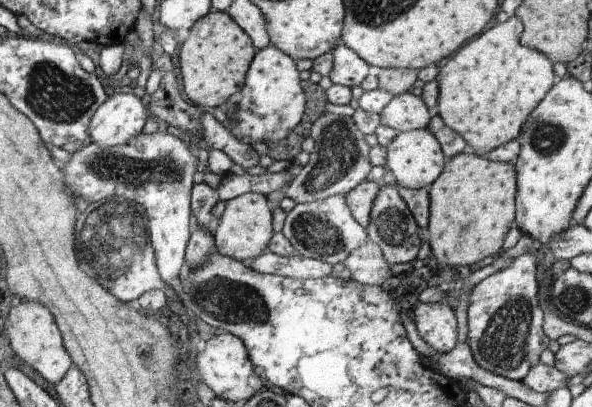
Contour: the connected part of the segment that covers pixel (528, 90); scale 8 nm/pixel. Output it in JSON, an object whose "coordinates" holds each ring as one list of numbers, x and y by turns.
{"coordinates":[[516,16,502,23,495,22,480,37,473,38,468,45,457,50,457,54,439,69,438,82,438,115,443,122,457,132,463,140,471,145,475,154,489,154,495,148,516,139,523,128,529,114,557,81,553,71,553,63,538,50,523,46,520,41,523,25]]}

